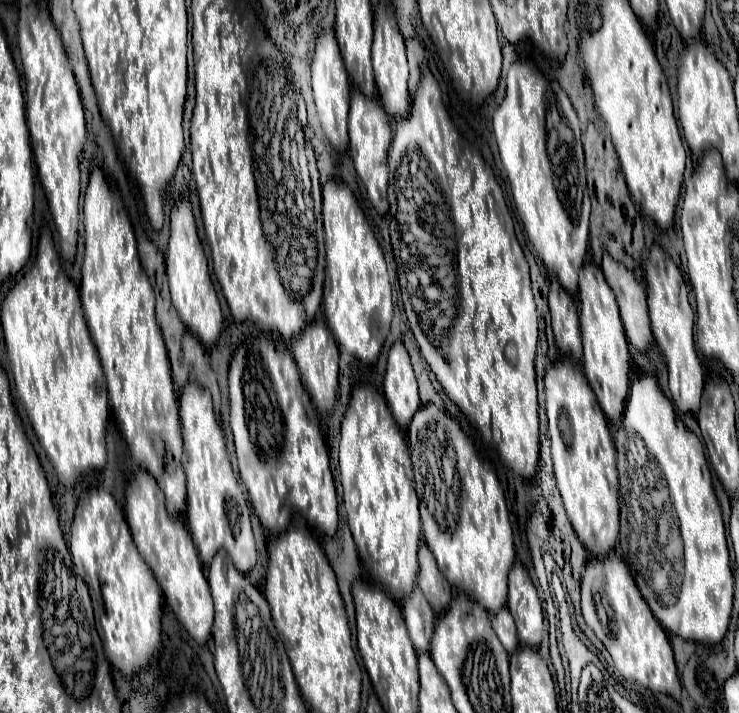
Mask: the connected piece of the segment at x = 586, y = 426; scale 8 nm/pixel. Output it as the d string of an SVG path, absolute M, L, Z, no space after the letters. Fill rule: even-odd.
M565 360L559 368L555 366L547 368L545 396L547 396L547 422L549 422L555 480L565 504L565 512L585 550L597 558L607 556L619 540L619 482L617 482L615 446L607 428L607 420L597 404L593 390L585 382L583 372L579 372L579 368L571 360Z

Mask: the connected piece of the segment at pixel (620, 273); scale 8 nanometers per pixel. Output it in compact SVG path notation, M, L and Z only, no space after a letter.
M609 254L603 256L603 274L607 284L613 288L621 320L625 326L625 334L631 346L645 352L651 342L651 326L649 326L649 314L647 314L647 296L645 286L631 276L631 270L615 262Z

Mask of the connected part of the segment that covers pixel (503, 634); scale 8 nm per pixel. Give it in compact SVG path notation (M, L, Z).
M501 608L495 616L491 616L491 624L493 624L493 630L497 632L503 648L511 654L513 650L517 650L519 642L517 642L517 630L515 630L515 622L513 622L513 616L509 614L507 608Z

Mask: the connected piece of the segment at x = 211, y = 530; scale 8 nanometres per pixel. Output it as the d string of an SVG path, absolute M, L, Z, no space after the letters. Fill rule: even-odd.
M187 384L179 396L181 432L185 440L185 474L187 474L187 510L185 520L199 552L201 562L207 566L217 550L225 550L231 562L247 574L257 562L255 540L249 522L249 508L243 490L233 474L229 454L225 448L225 436L215 422L211 394L197 384Z

